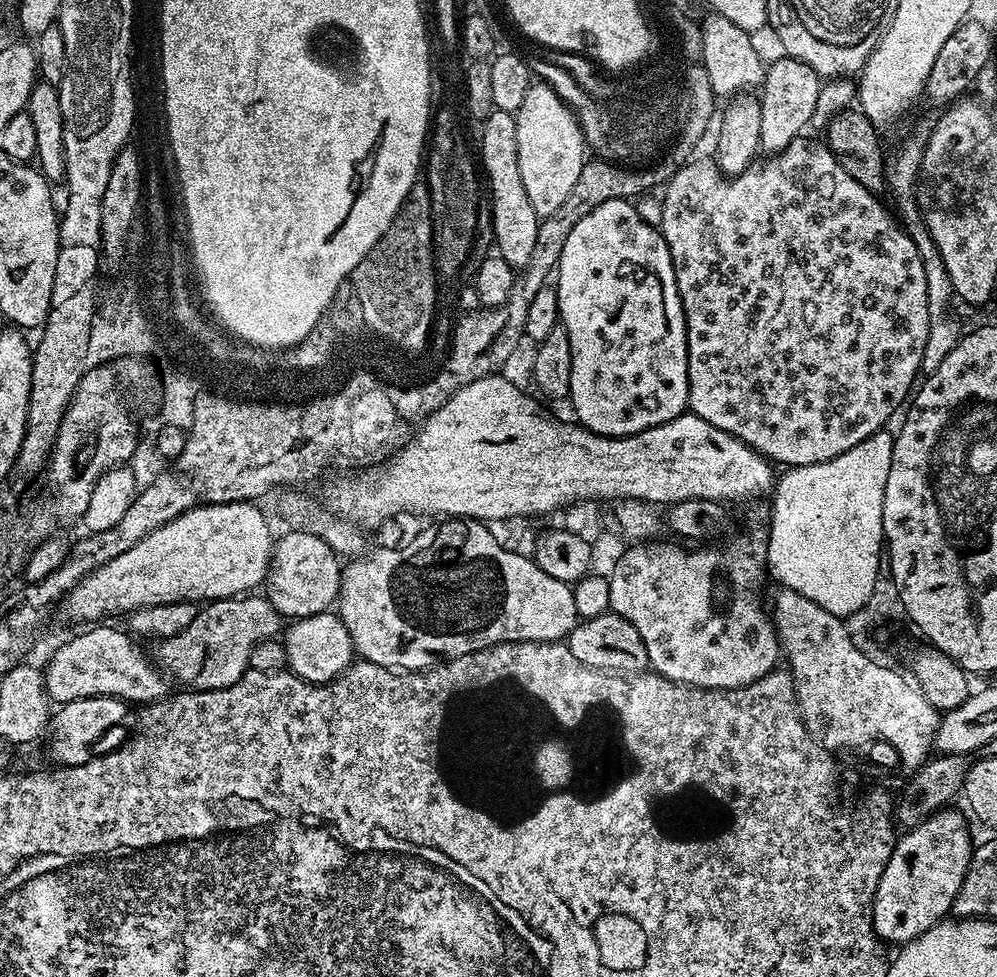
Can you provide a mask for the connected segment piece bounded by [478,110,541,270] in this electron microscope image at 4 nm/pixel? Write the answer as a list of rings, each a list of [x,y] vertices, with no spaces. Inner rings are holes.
[[[494,110],[482,121],[481,128],[484,129],[480,132],[478,160],[486,177],[487,191],[490,193],[490,232],[494,237],[494,248],[509,266],[519,270],[526,266],[526,262],[530,262],[534,241],[538,239],[541,217],[537,216],[534,206],[530,206],[526,186],[522,186],[522,174],[518,174],[516,117],[511,112]]]

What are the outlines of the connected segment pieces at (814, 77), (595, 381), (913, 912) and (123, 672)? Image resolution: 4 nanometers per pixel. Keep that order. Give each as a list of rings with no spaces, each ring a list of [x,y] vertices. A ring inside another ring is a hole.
[[[783,56],[767,65],[764,82],[758,92],[760,113],[762,114],[762,134],[760,147],[765,153],[775,154],[787,148],[791,140],[797,139],[805,127],[811,125],[812,115],[818,106],[818,94],[822,77],[806,62],[798,62],[792,56]]]
[[[611,200],[602,202],[586,218],[570,230],[570,238],[566,238],[566,246],[562,246],[562,258],[554,273],[554,287],[558,294],[558,310],[560,324],[566,330],[566,338],[570,342],[570,390],[568,396],[572,400],[572,408],[576,411],[575,419],[587,431],[597,436],[633,436],[642,430],[650,430],[659,424],[670,422],[684,415],[688,408],[688,331],[684,307],[678,294],[678,282],[674,278],[674,266],[670,258],[670,250],[664,241],[659,227],[648,225],[639,217],[638,210],[632,200]]]
[[[952,811],[934,813],[895,841],[872,903],[872,928],[881,941],[889,940],[895,946],[909,944],[952,912],[952,903],[962,886],[962,878],[966,878],[974,847],[963,814]]]
[[[108,626],[89,627],[92,628],[89,632],[66,641],[53,654],[48,668],[43,669],[44,688],[48,691],[49,701],[63,706],[82,698],[117,696],[129,705],[147,706],[155,700],[165,699],[169,695],[169,681],[150,659],[149,653],[147,656],[127,631],[104,627]]]

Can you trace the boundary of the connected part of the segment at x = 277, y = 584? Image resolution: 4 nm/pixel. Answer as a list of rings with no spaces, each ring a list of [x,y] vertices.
[[[295,530],[285,533],[272,546],[272,561],[268,563],[266,577],[266,598],[284,618],[290,616],[300,620],[329,611],[337,603],[340,594],[341,557],[314,534]]]

